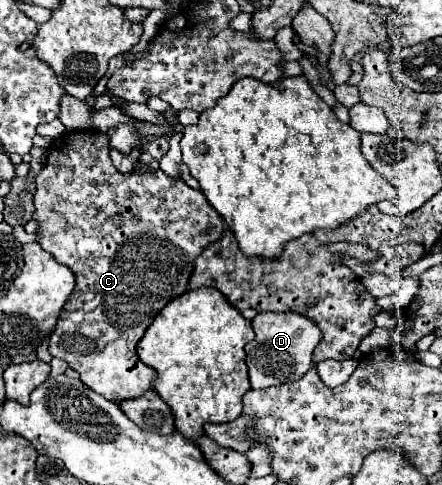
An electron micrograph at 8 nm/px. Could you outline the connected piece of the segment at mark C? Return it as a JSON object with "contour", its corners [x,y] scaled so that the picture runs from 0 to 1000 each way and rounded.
{"contour":[[[149,272],[127,285],[109,305],[104,342],[81,363],[77,454],[86,458],[81,482],[90,507],[172,569],[172,598],[113,693],[109,726],[154,746],[204,804],[271,833],[285,821],[308,821],[344,804],[353,767],[317,746],[308,709],[348,652],[380,623],[425,602],[443,528],[471,503],[498,495],[511,466],[452,392],[430,388],[416,371],[389,367],[367,351],[344,355],[344,346],[317,346],[294,359],[271,359],[244,313],[244,280],[231,272]]]}

